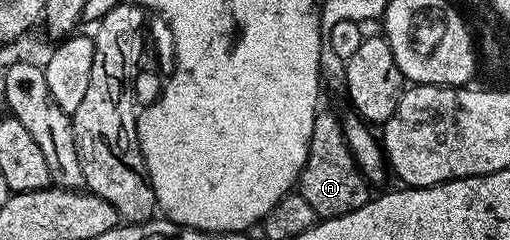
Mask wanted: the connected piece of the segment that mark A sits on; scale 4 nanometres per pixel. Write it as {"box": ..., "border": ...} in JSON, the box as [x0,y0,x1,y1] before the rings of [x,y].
{"box":[297,112,369,218],"border":[[[316,112],[313,119],[313,135],[309,139],[309,155],[299,173],[297,192],[313,207],[316,218],[340,217],[357,211],[369,200],[369,182],[357,167],[345,143],[345,131],[340,114]]]}

